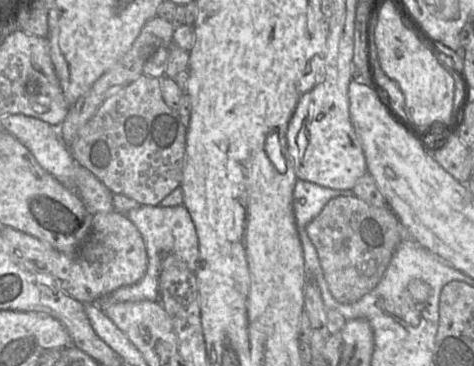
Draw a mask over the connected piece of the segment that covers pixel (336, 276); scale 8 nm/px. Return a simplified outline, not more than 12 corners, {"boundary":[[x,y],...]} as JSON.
{"boundary":[[331,198],[306,231],[333,298],[353,303],[402,241],[388,205]]}

